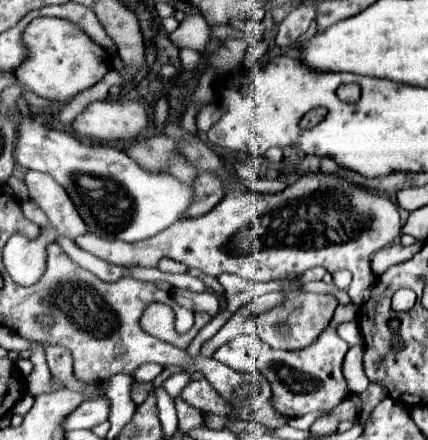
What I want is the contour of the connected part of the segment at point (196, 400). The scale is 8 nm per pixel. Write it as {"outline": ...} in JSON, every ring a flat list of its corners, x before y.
{"outline":[[206,380,193,381,181,391,181,399,191,403,200,411,213,411,219,415,229,415,231,407,225,399,219,399,217,393,211,389]]}

